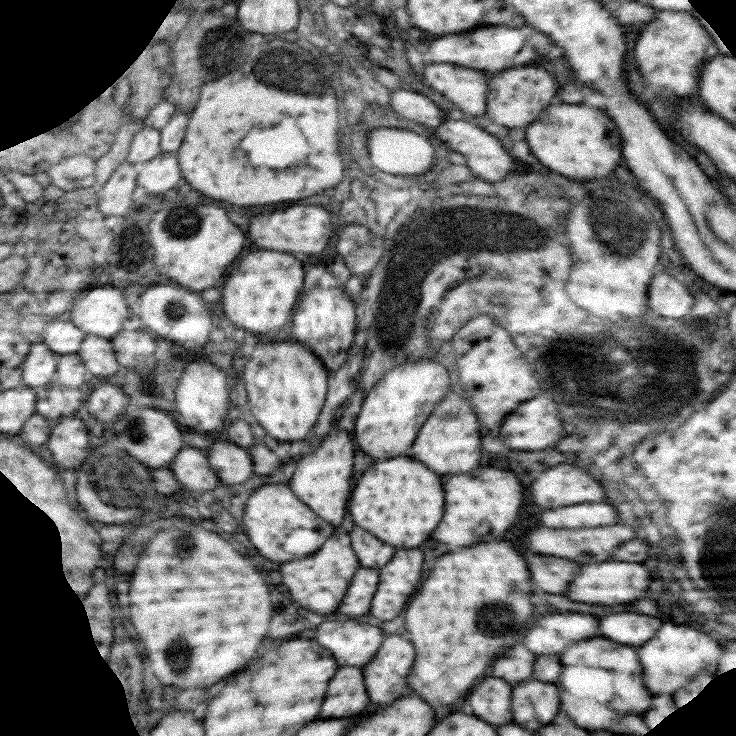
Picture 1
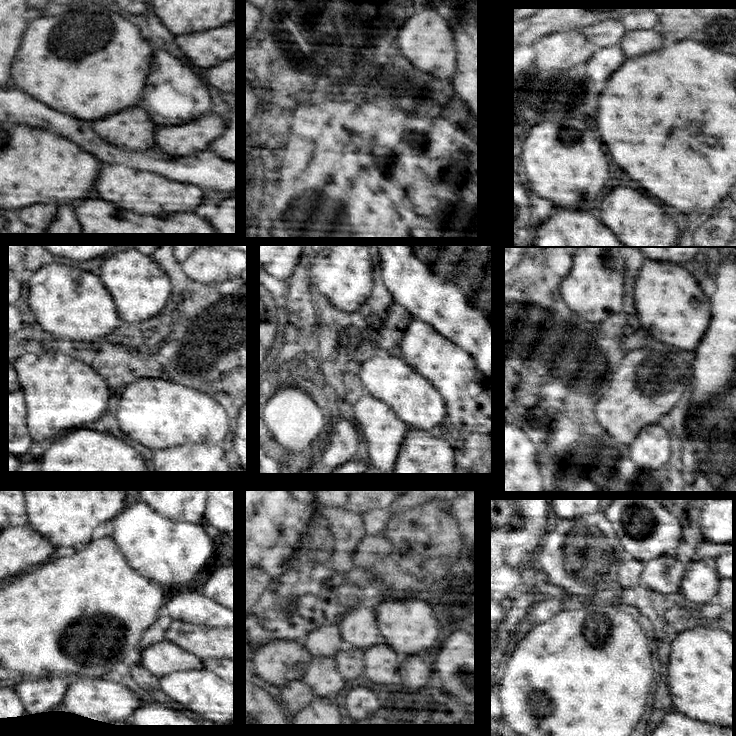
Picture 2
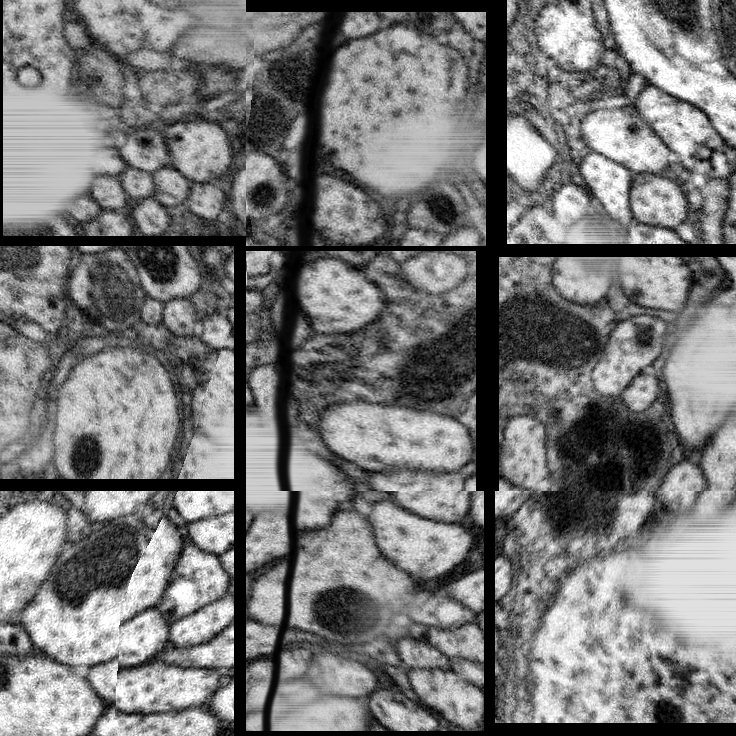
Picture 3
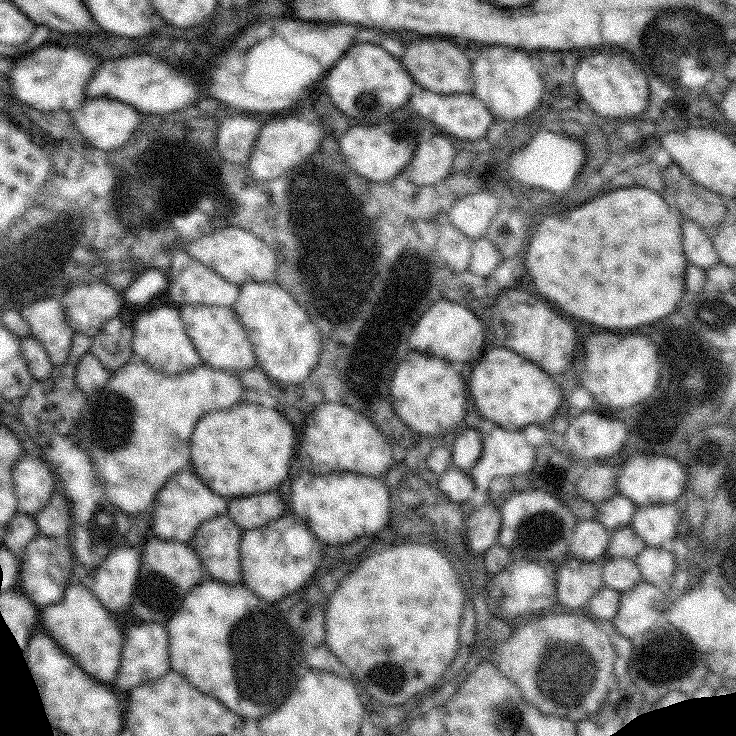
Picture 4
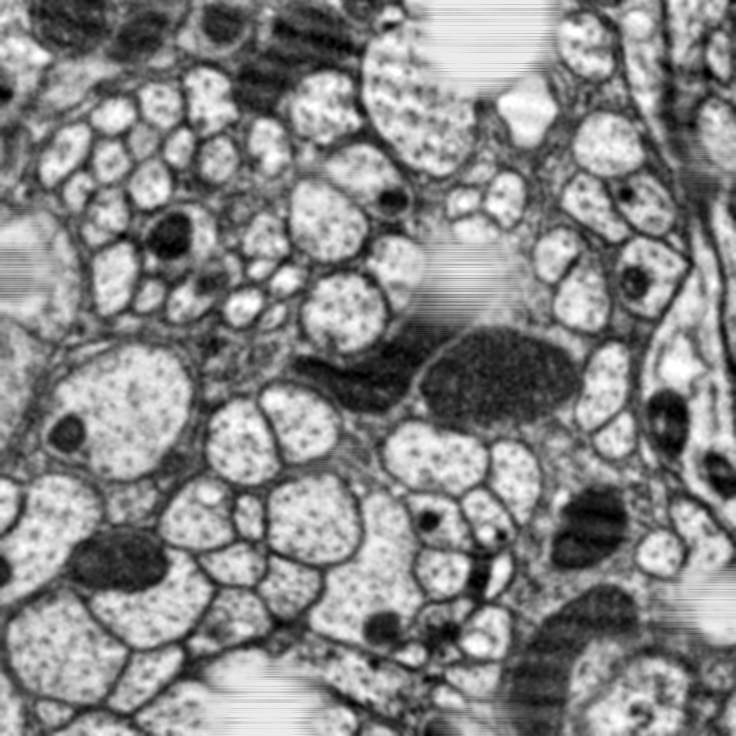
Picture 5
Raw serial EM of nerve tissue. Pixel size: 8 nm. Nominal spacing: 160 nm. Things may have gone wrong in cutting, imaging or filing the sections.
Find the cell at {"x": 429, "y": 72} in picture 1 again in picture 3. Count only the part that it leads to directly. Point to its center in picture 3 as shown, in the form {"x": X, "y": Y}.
{"x": 608, "y": 181}

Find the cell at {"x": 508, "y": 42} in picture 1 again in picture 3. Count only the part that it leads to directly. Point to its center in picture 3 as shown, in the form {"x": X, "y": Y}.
{"x": 617, "y": 135}

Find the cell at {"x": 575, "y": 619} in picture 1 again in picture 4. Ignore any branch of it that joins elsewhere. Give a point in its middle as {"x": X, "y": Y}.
{"x": 32, "y": 481}

